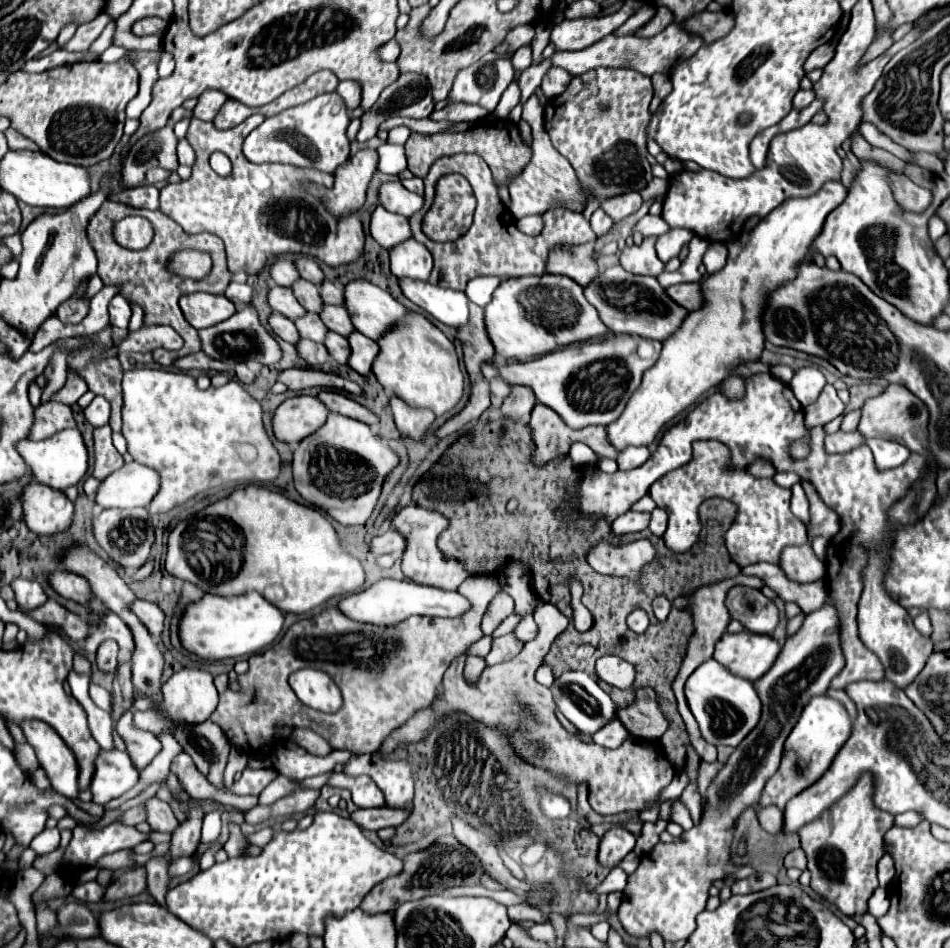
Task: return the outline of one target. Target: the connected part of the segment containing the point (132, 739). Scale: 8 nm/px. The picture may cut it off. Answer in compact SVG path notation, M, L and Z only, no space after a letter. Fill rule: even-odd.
M129 710L118 720L115 729L122 740L124 740L124 744L126 744L126 752L128 752L128 756L130 756L132 764L134 764L138 770L142 770L142 768L146 768L146 766L152 762L152 758L162 750L162 744L160 744L160 740L158 740L154 734L136 728L132 718L133 713Z

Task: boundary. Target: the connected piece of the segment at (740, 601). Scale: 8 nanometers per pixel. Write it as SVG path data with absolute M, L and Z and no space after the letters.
M734 586L726 596L726 608L734 620L756 634L772 634L778 624L778 608L760 590Z

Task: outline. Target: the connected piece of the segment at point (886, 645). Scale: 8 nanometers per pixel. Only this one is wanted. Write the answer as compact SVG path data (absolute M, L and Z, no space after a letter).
M888 542L882 546L874 546L868 566L864 568L864 592L858 604L858 632L860 632L860 640L880 658L886 670L886 680L894 682L898 688L906 688L906 684L910 684L918 676L920 668L926 664L928 656L932 654L932 640L922 636L914 628L908 610L902 608L898 602L890 600L884 588L880 586L888 546L890 546Z

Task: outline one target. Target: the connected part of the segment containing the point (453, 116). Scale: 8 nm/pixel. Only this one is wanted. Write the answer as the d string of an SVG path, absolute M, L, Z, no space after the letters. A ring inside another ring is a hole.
M458 102L458 104L450 104L442 110L434 110L430 114L432 120L452 120L452 122L470 122L476 124L478 120L482 120L484 116L488 116L490 112L478 104L466 104L466 102Z

